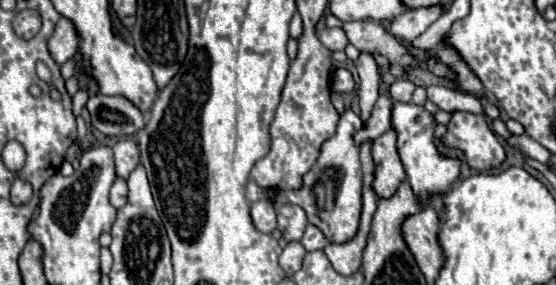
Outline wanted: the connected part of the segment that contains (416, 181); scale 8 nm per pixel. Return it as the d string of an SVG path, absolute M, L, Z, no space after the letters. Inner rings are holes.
M394 103L392 105L392 127L398 135L396 147L398 147L398 155L402 159L404 171L406 171L416 195L424 197L422 203L430 203L434 195L446 193L452 187L452 183L458 179L460 161L440 157L440 153L434 145L436 121L432 119L432 115L424 107L414 105L414 103Z

